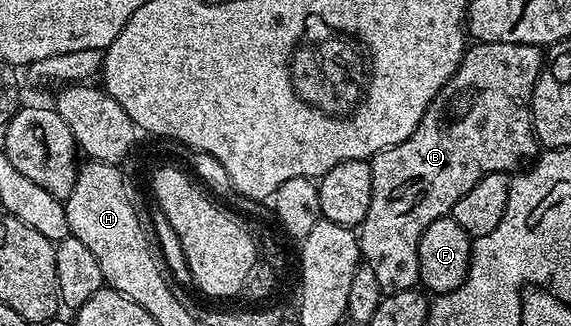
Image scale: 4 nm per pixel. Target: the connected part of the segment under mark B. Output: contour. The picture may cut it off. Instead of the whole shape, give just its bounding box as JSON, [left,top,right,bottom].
[358,44,543,294]

